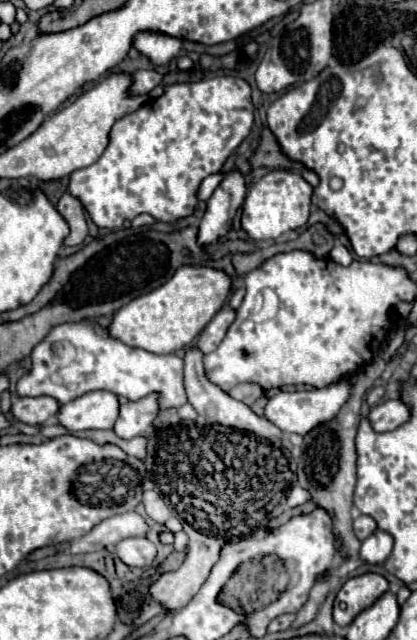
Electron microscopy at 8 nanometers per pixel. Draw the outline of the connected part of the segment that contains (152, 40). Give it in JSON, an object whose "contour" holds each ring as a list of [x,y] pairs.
{"contour":[[[141,33],[135,35],[135,49],[147,57],[153,65],[167,65],[181,53],[181,39],[163,33]]]}

